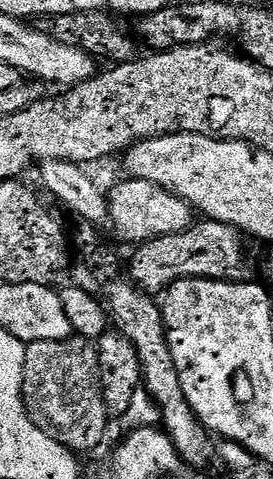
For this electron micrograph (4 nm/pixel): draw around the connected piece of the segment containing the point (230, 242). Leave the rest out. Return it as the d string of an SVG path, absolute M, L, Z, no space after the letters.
M201 220L178 234L159 236L149 242L140 243L134 249L137 251L129 262L127 278L137 290L149 296L160 295L180 278L210 278L216 282L239 282L246 277L244 240L246 241L242 231L234 226Z

